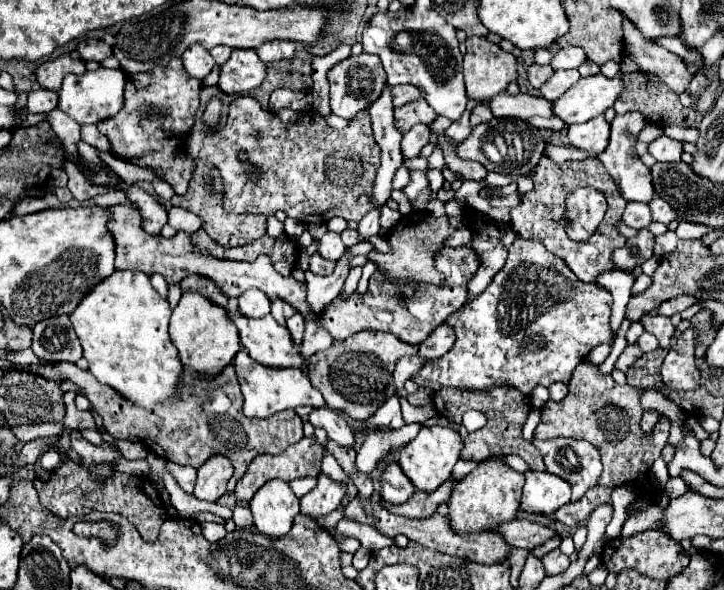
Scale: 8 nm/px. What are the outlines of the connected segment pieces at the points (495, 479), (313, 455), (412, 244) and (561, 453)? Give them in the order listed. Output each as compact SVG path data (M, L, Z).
M489 457L481 461L463 481L459 481L449 499L449 519L451 527L461 533L469 531L487 531L509 519L515 519L519 511L521 489L525 483L525 475L513 471L503 457Z
M303 437L301 441L297 441L295 445L289 445L283 455L259 455L257 459L253 459L253 463L249 465L247 473L239 479L237 487L235 487L235 497L241 501L241 503L247 503L255 491L265 485L267 481L271 479L283 479L283 481L293 481L293 479L299 479L299 477L307 477L307 475L313 475L313 467L315 467L315 473L319 475L319 467L321 467L321 459L325 457L325 447L315 439L315 437Z
M413 211L409 215L403 215L397 227L393 227L385 241L391 245L389 253L379 253L373 249L367 259L373 261L383 275L383 279L389 281L415 281L415 283L431 283L431 285L441 285L443 275L435 271L433 267L433 251L439 251L443 247L443 239L447 239L455 229L449 225L447 217L435 219L427 211Z
M557 437L549 441L533 439L533 445L543 455L545 471L565 479L571 485L571 501L579 501L591 487L597 485L601 475L601 459L599 451L591 443Z

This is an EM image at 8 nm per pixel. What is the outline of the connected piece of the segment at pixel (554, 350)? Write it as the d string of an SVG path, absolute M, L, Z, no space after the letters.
M517 237L517 239L513 241L513 245L509 247L509 257L507 257L505 267L493 277L493 281L489 283L489 287L487 287L481 295L477 295L473 301L465 303L459 311L455 311L453 315L449 315L449 319L445 319L445 323L451 325L451 327L455 329L457 341L455 341L453 349L451 349L445 357L441 357L441 359L427 361L427 363L419 369L419 373L413 375L413 381L415 381L419 387L425 385L425 387L429 387L429 389L433 389L433 391L439 391L441 387L457 387L457 389L463 389L463 391L491 391L493 387L499 387L499 385L511 385L511 387L519 389L523 395L529 395L529 393L535 389L535 385L549 387L549 385L555 383L555 381L569 383L569 381L571 381L571 375L573 375L573 371L575 371L575 367L577 367L577 363L581 363L581 359L585 359L587 353L589 353L595 345L601 345L601 343L613 339L613 333L611 333L611 327L609 327L609 317L611 317L611 293L609 293L607 289L603 289L603 287L599 287L599 285L585 285L585 283L581 283L581 281L573 275L573 271L569 271L569 267L567 267L557 255L549 253L539 241L529 241L529 239Z

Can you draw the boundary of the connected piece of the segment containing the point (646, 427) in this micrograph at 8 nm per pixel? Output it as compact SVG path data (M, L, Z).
M645 411L643 419L641 419L641 431L645 435L653 433L653 429L655 429L655 425L657 425L659 419L661 419L661 413L657 413L657 411Z

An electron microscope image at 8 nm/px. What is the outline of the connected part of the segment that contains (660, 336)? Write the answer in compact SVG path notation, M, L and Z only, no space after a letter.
M645 315L645 317L641 317L641 325L643 325L643 329L647 333L651 333L651 335L657 337L661 349L667 349L671 345L671 337L675 333L675 327L673 327L673 323L671 323L669 317Z

